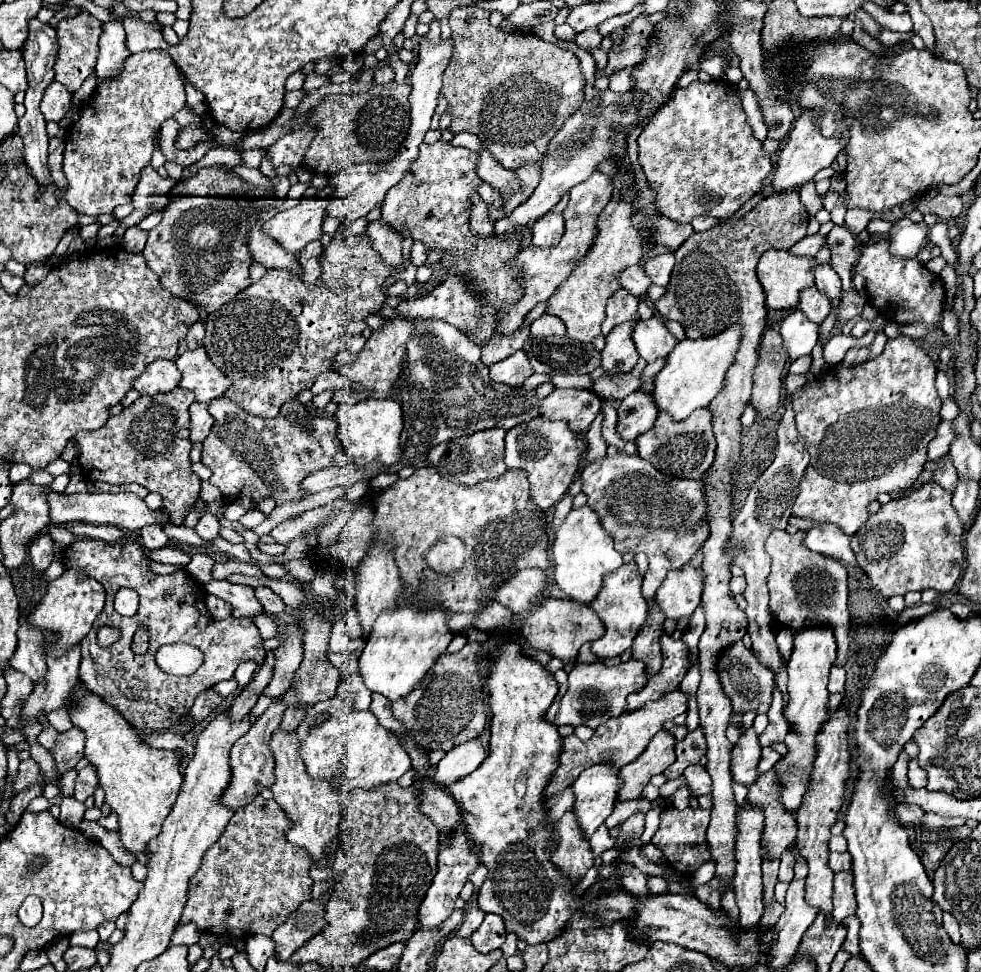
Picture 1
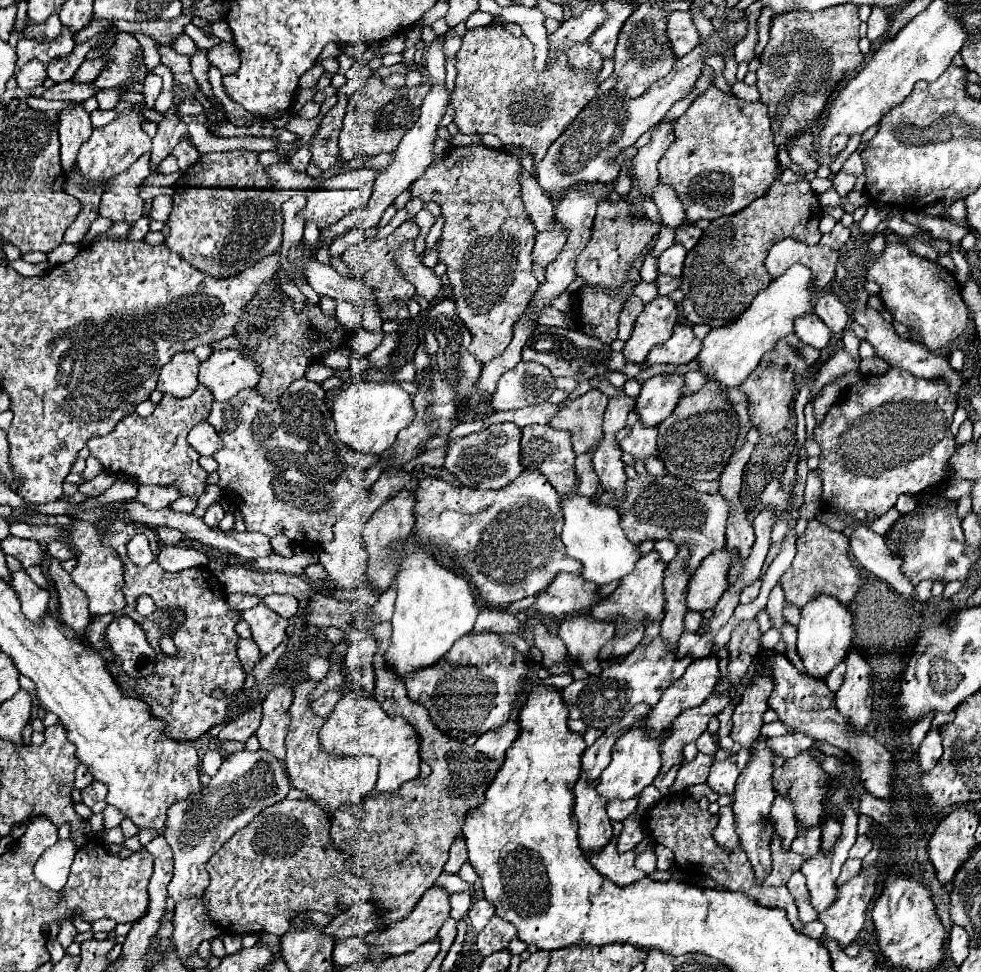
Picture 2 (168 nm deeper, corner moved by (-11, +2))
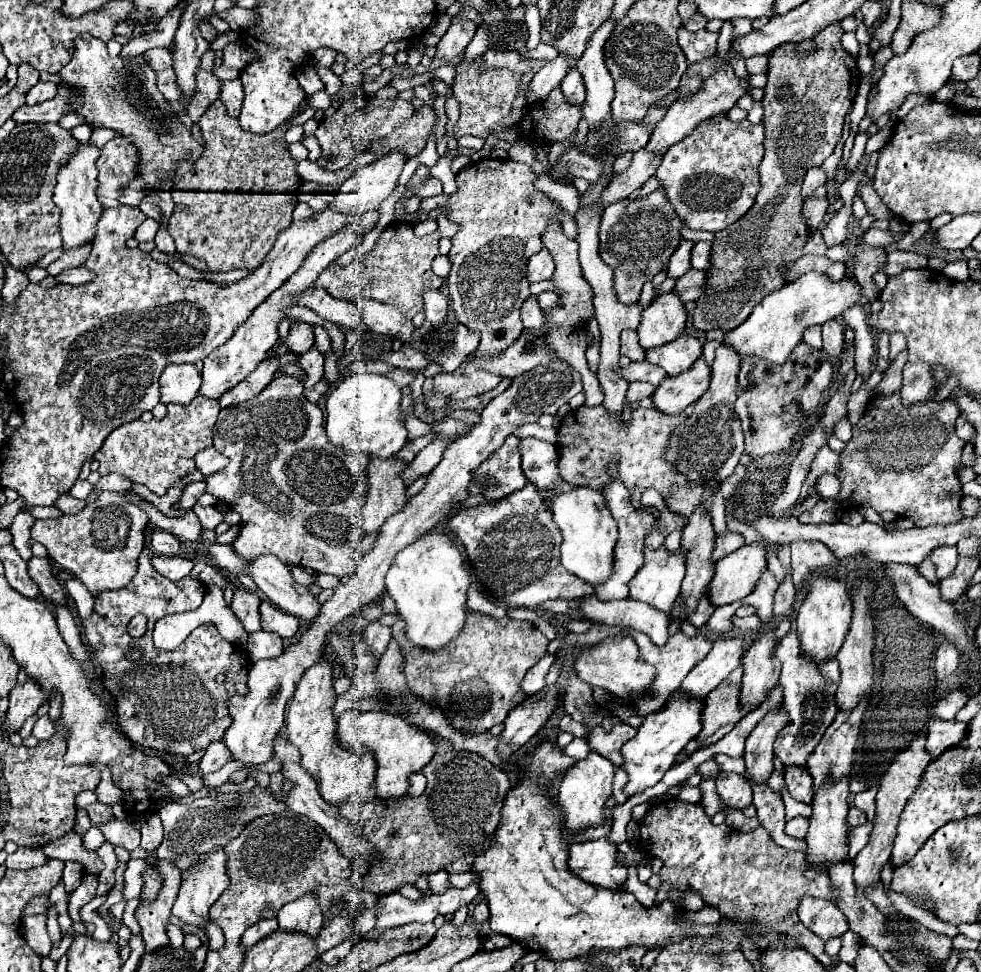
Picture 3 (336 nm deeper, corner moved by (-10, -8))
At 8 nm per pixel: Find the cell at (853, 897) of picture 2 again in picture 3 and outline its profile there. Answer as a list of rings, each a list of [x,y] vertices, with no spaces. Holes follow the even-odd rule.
[[[914,739],[902,753],[898,753],[898,757],[892,761],[890,769],[882,777],[882,783],[880,783],[880,789],[878,789],[878,795],[876,795],[876,819],[874,819],[874,829],[870,833],[870,841],[854,859],[854,867],[856,867],[854,869],[854,883],[856,883],[856,895],[858,897],[866,897],[866,891],[880,883],[880,871],[886,865],[886,861],[890,859],[890,853],[892,853],[898,819],[900,819],[904,805],[910,799],[912,791],[918,787],[920,777],[922,777],[922,773],[928,767],[930,761],[932,761],[932,757],[926,753],[924,739]]]

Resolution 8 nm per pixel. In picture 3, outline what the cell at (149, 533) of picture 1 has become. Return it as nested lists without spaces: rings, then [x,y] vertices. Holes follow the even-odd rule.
[[[156,531],[152,535],[150,545],[152,545],[154,553],[158,553],[158,555],[176,555],[180,549],[176,535],[172,535],[168,531]]]

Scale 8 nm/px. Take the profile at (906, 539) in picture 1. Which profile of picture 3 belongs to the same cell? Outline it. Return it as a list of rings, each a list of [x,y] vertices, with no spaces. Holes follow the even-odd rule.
[[[938,545],[936,549],[932,549],[932,553],[928,557],[936,565],[936,577],[944,579],[944,577],[952,575],[952,571],[956,567],[958,553],[956,553],[954,545]]]

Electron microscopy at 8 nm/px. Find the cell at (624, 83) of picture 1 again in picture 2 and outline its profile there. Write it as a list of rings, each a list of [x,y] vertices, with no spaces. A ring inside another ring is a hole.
[[[663,1],[655,5],[639,5],[635,13],[623,23],[621,35],[619,35],[614,54],[614,73],[617,75],[615,91],[623,93],[631,99],[643,95],[653,81],[659,81],[669,73],[673,63],[677,61],[677,55],[673,53],[673,47],[669,45],[667,37],[667,11],[663,11]]]

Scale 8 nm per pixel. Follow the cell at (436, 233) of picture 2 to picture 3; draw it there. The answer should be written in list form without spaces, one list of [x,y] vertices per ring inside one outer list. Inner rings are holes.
[[[438,217],[436,221],[438,224],[438,231],[443,238],[452,238],[458,231],[458,224],[450,221],[446,217]]]

